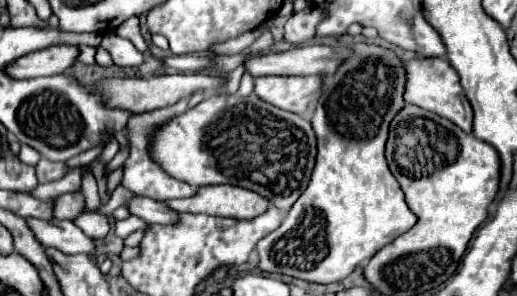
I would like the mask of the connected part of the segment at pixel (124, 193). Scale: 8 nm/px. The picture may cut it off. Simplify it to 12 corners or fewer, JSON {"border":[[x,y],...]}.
{"border":[[121,185],[113,191],[111,199],[95,213],[111,215],[123,205],[123,197],[133,197]]}

